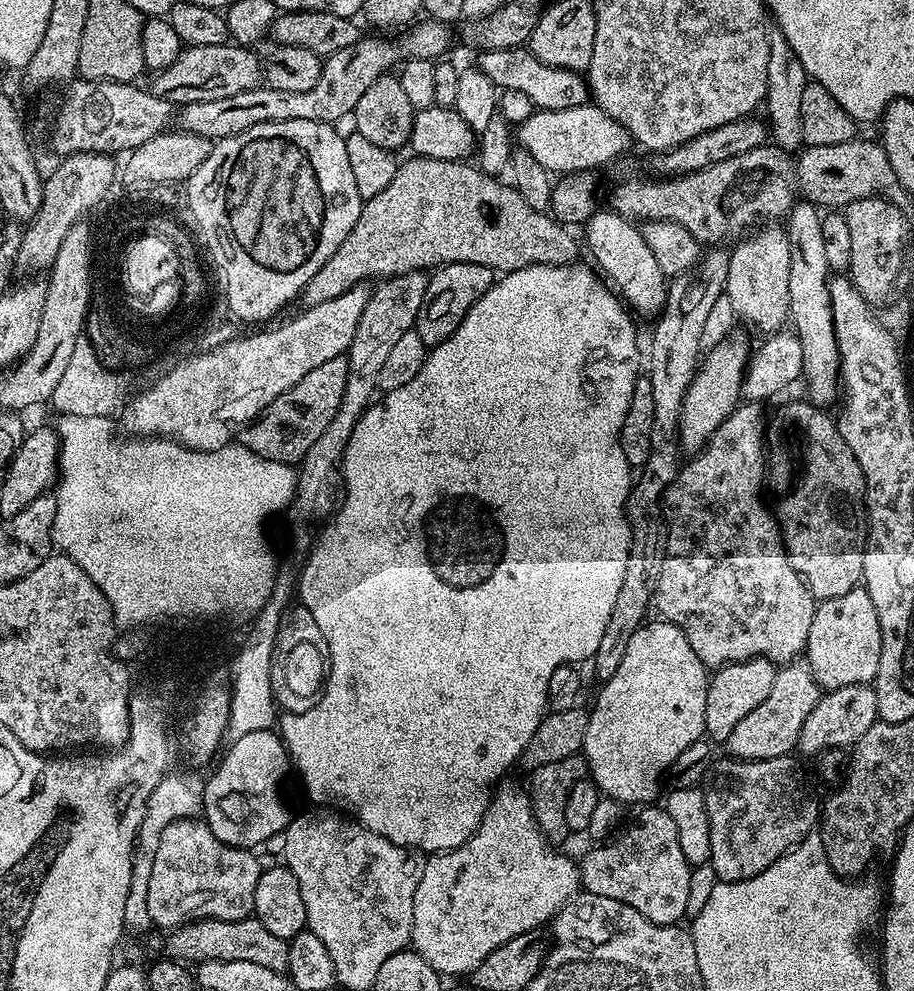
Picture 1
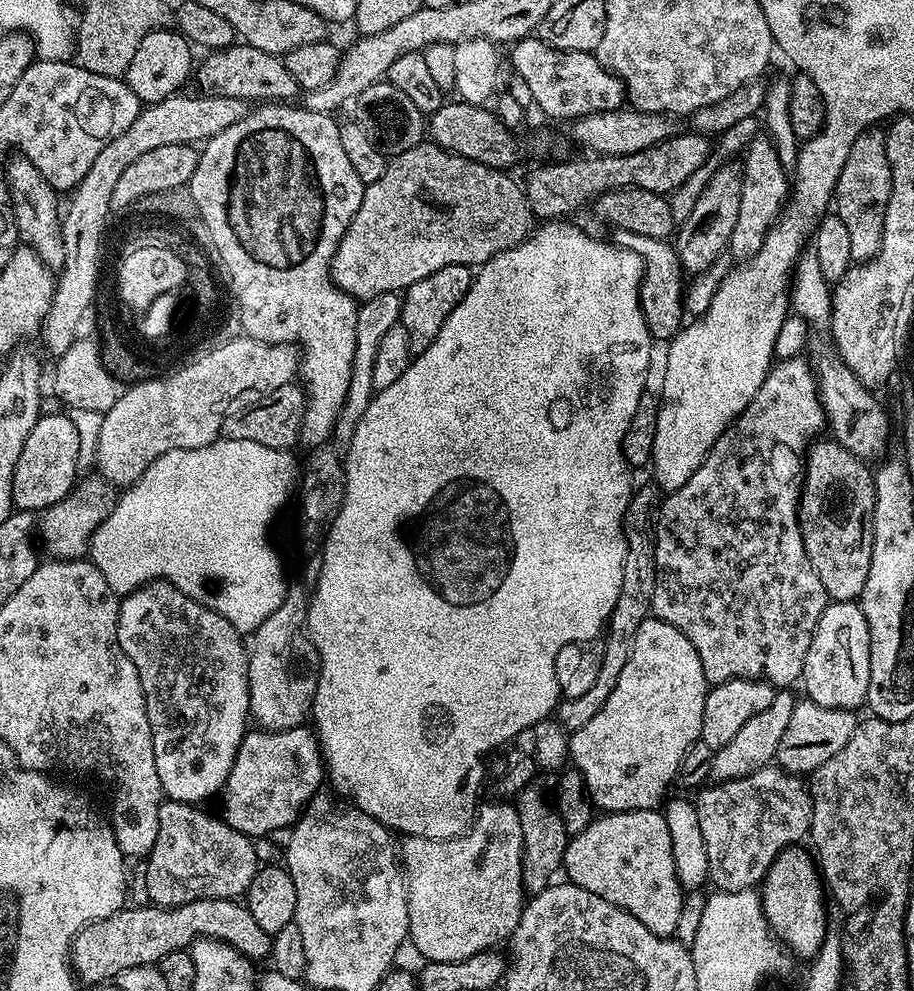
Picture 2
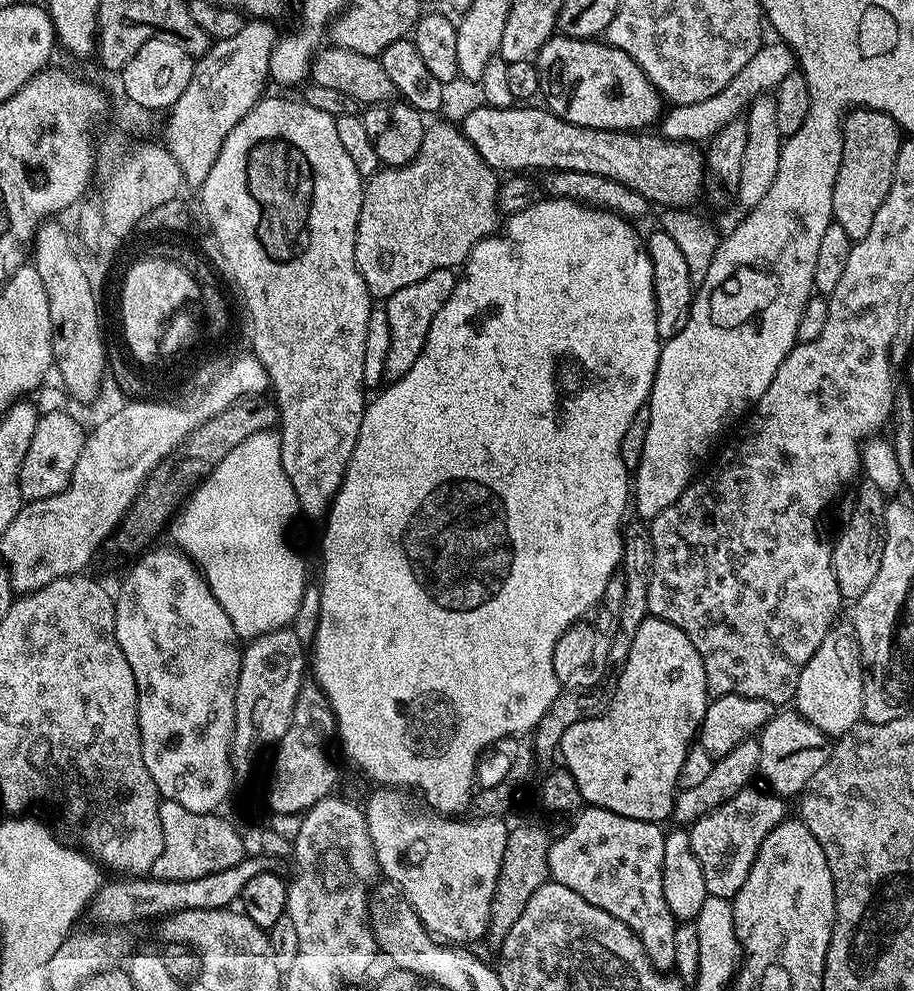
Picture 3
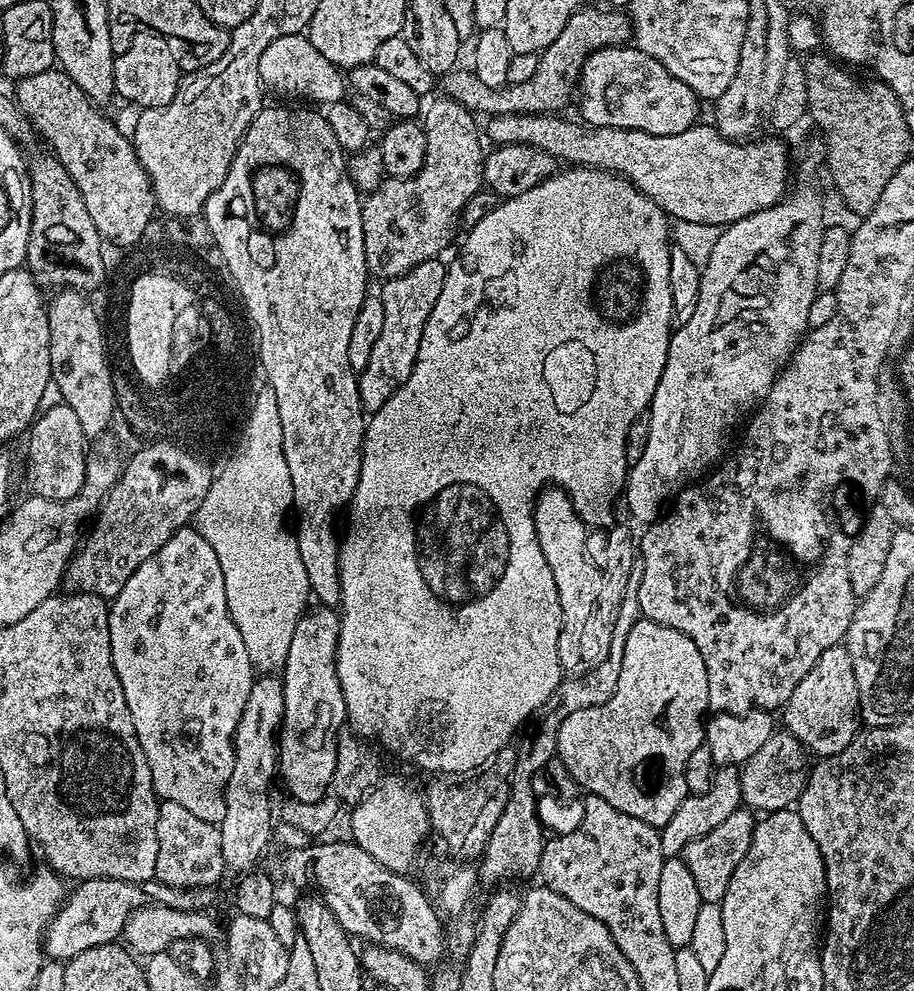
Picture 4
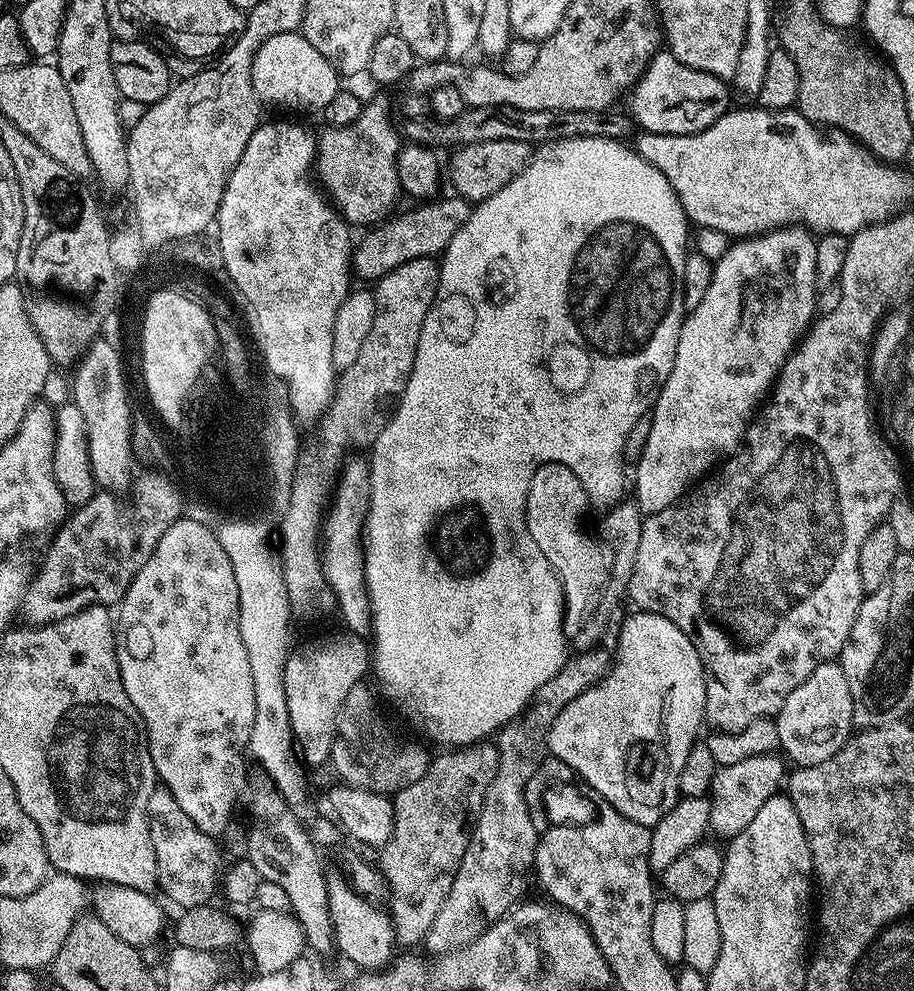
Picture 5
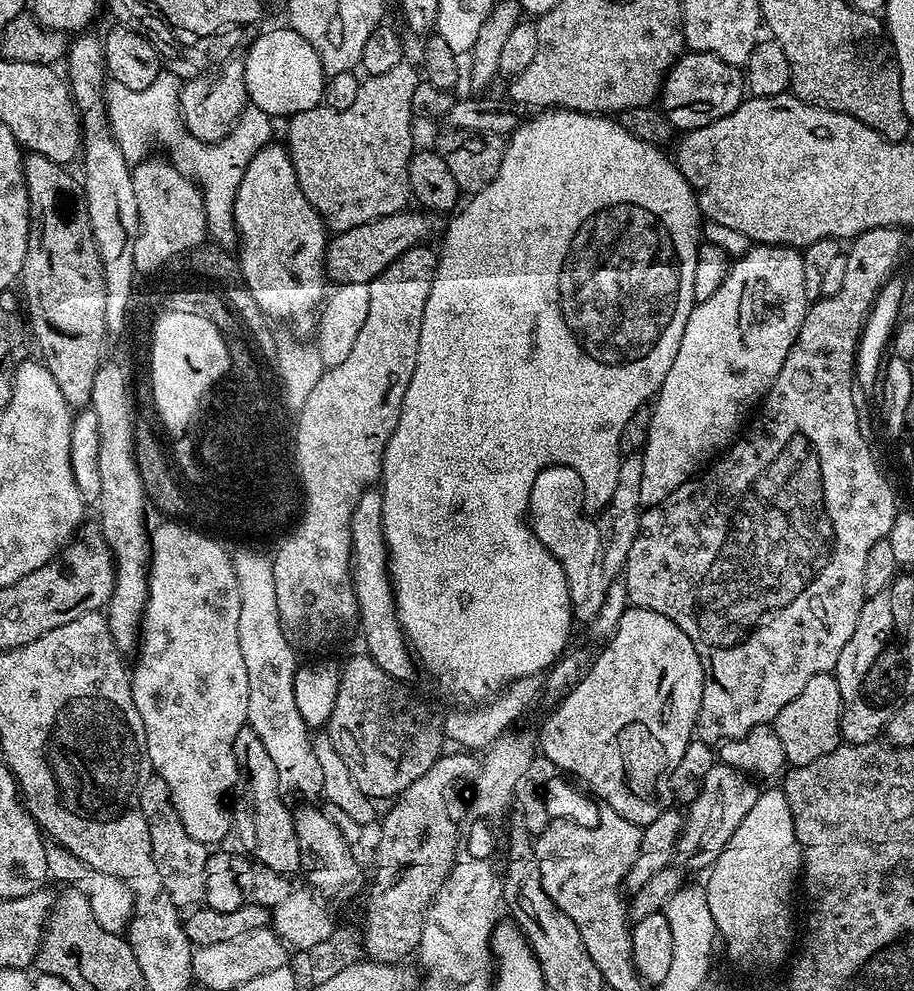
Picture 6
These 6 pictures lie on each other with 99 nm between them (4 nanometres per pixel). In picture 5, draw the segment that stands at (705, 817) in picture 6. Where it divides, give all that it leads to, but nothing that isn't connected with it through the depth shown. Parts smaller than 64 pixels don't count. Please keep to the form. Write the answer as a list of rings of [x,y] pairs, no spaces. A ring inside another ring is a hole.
[[[769,754],[754,758],[742,758],[742,762],[717,767],[710,793],[712,805],[708,823],[713,837],[737,836],[739,832],[746,830],[746,826],[750,826],[750,822],[754,822],[754,814],[758,814],[758,810],[762,810],[762,805],[769,798],[777,795],[785,783],[786,771],[784,772],[783,763],[785,764],[785,761],[779,755]]]

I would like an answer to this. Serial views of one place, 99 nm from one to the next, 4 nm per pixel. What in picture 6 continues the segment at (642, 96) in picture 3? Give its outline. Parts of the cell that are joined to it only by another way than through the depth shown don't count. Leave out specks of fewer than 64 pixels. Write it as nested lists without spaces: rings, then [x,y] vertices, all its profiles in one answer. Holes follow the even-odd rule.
[[[685,51],[672,65],[664,77],[664,87],[660,89],[658,108],[673,129],[691,130],[701,128],[718,118],[726,118],[746,99],[744,77],[735,64],[727,64],[709,52]]]

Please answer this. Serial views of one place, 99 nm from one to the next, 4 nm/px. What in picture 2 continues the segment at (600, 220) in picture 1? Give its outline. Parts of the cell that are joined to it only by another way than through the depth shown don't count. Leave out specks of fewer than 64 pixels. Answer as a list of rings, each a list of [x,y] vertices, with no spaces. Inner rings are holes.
[[[617,231],[614,243],[617,248],[638,254],[644,260],[644,281],[640,283],[640,305],[646,318],[646,326],[650,330],[653,341],[671,342],[679,334],[682,319],[686,316],[680,288],[680,258],[677,249],[667,239],[643,237],[642,234]]]

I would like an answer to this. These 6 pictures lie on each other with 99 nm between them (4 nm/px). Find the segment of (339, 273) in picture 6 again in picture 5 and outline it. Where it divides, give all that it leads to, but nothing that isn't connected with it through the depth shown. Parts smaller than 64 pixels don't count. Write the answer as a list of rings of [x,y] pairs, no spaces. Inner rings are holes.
[[[455,194],[449,195],[449,200],[432,198],[427,202],[420,202],[417,208],[409,212],[400,212],[393,220],[377,223],[369,227],[369,232],[364,237],[355,241],[352,249],[351,271],[356,272],[364,280],[375,282],[385,276],[390,270],[410,262],[414,258],[423,256],[439,257],[444,247],[454,238],[454,234],[468,220],[472,213],[473,205],[464,197]]]

